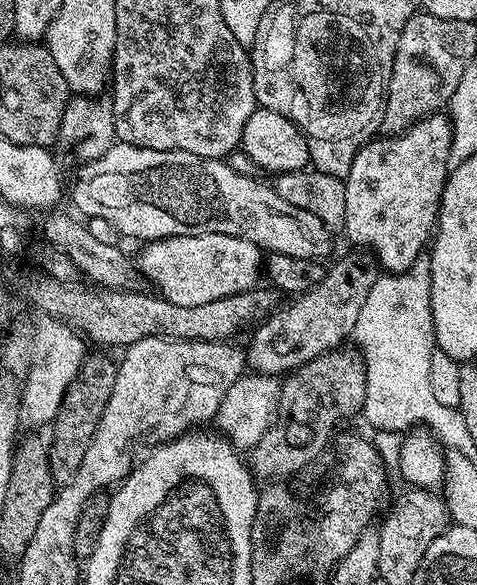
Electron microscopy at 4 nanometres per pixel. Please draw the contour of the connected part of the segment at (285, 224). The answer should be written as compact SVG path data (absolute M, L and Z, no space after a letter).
M117 141L111 149L107 149L107 153L103 153L103 157L80 164L76 171L77 180L73 183L76 214L86 220L103 217L103 221L111 221L111 225L115 225L117 232L126 240L152 241L169 239L173 235L223 233L231 237L243 237L274 255L303 257L314 261L324 260L324 255L333 247L329 240L331 229L323 221L285 201L268 182L260 183L257 177L236 172L225 159L204 159L195 153L182 151L143 149Z

